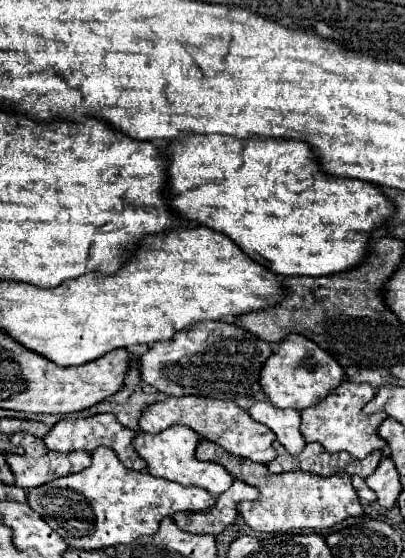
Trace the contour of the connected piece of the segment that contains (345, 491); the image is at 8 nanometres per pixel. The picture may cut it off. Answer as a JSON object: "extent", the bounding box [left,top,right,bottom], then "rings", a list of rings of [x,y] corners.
{"extent":[196,441,362,533],"rings":[[[200,441],[196,449],[198,461],[214,461],[220,463],[234,479],[246,481],[248,485],[254,485],[260,491],[260,497],[250,503],[240,503],[238,511],[244,517],[244,521],[260,533],[272,533],[272,531],[286,532],[290,529],[328,529],[346,517],[358,517],[362,513],[362,505],[358,501],[358,495],[352,487],[352,479],[348,473],[338,473],[332,477],[320,477],[306,471],[290,471],[282,475],[274,475],[266,469],[264,463],[254,463],[244,457],[236,457],[212,443],[212,441]]]}

